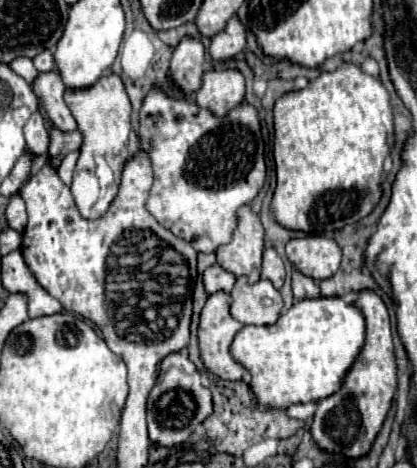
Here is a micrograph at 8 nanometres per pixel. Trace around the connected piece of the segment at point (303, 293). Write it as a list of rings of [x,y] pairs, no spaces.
[[[293,269],[293,277],[291,277],[291,285],[293,285],[293,297],[299,299],[307,299],[307,297],[319,297],[319,287],[315,283],[315,279],[299,273],[297,269]]]

